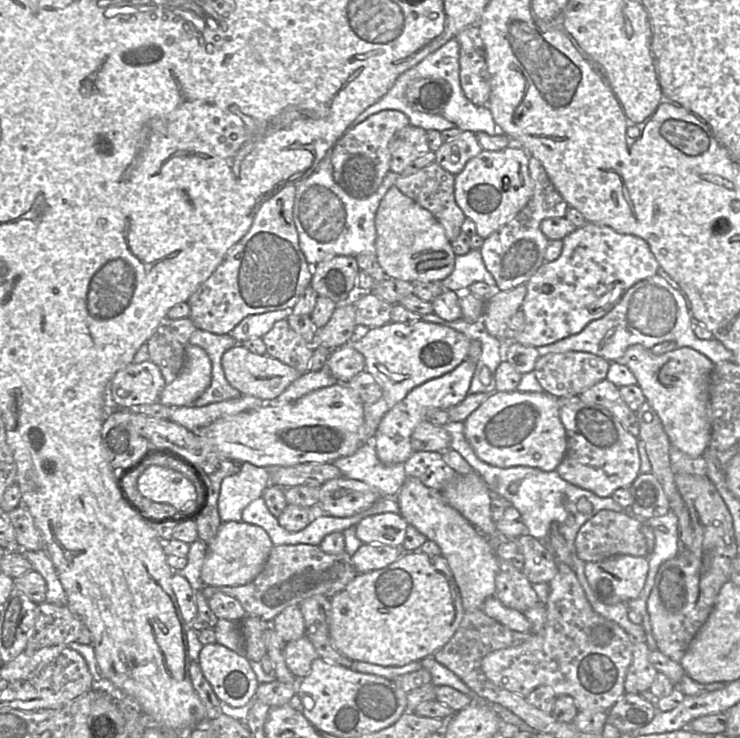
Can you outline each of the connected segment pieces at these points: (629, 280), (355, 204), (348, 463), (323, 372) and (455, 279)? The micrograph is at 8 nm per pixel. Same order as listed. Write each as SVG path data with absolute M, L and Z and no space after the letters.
M586 222L582 227L576 228L575 231L565 236L565 238L563 238L562 241L563 241L563 249L560 256L556 260L550 262L544 262L525 283L527 287L527 292L521 306L521 310L523 311L525 317L525 323L522 331L513 340L515 342L518 342L525 346L541 347L544 345L552 344L568 336L579 333L591 321L602 318L609 311L611 311L630 287L632 287L640 280L649 278L657 274L658 269L660 267L646 241L635 235L617 233L615 230L613 230L608 226Z
M327 154L317 169L296 185L293 209L300 248L307 262L314 266L338 255L356 257L376 253L375 216L382 198L400 175L389 171L378 189L367 198L359 199L345 192L333 178L331 154Z
M373 442L361 444L353 454L340 457L332 463L343 477L365 482L381 497L395 497L407 478L404 463L382 463Z
M325 362L317 371L308 371L293 381L276 399L278 402L294 401L312 391L332 386L338 381L331 374L330 368Z
M471 249L464 255L456 255L453 271L441 284L444 289L463 293L474 282L485 282L496 290L496 281L485 267L481 251Z

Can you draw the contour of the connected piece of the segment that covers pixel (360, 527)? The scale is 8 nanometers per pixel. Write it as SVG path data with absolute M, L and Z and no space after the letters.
M385 512L364 517L356 526L356 536L363 544L401 547L408 526L400 513Z

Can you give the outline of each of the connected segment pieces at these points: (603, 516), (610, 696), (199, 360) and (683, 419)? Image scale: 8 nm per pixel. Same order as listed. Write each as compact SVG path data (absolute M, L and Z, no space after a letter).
M601 510L587 520L579 529L575 547L577 556L587 562L599 562L617 555L648 556L647 543L641 528L643 520L629 510L615 512Z
M558 562L557 574L548 583L550 592L546 609L546 622L543 630L525 643L493 651L481 662L487 678L497 686L527 697L539 686L549 686L556 696L571 696L578 711L605 712L625 694L625 678L632 661L631 637L614 621L595 612L574 571L565 563Z
M187 344L184 367L175 380L166 384L158 402L171 407L191 406L209 387L211 370L207 352L199 346Z
M640 344L629 346L621 363L636 377L646 401L658 414L671 445L691 457L703 456L711 435L709 388L714 364L690 347L656 355Z

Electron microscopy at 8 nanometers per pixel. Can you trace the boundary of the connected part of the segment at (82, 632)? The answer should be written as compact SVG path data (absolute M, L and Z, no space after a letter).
M46 601L37 604L35 625L23 652L72 642L92 645L91 634L83 622L65 605Z

